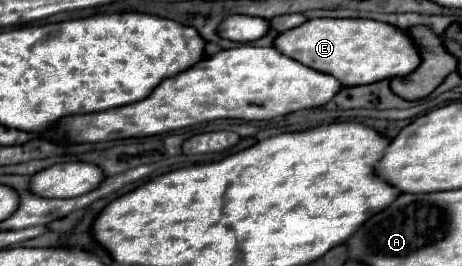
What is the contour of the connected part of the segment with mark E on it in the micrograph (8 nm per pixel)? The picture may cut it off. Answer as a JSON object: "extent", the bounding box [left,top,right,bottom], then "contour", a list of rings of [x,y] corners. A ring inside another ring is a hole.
{"extent":[274,20,420,88],"contour":[[[306,20],[304,24],[282,32],[274,40],[274,48],[304,66],[334,76],[344,88],[404,76],[420,64],[416,46],[412,46],[410,38],[404,38],[404,30],[376,20]]]}

